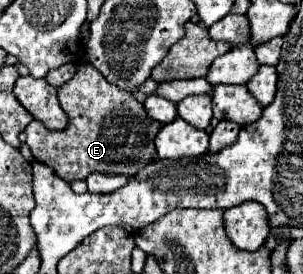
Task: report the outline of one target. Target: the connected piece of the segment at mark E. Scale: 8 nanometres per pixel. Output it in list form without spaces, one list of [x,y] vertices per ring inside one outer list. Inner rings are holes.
[[[83,64],[77,74],[59,88],[59,102],[69,116],[69,126],[65,130],[51,132],[41,126],[41,122],[31,122],[25,128],[25,134],[35,160],[53,168],[65,182],[85,180],[93,172],[123,174],[131,178],[153,162],[157,152],[153,140],[163,124],[147,116],[133,92],[109,84],[91,64]]]

